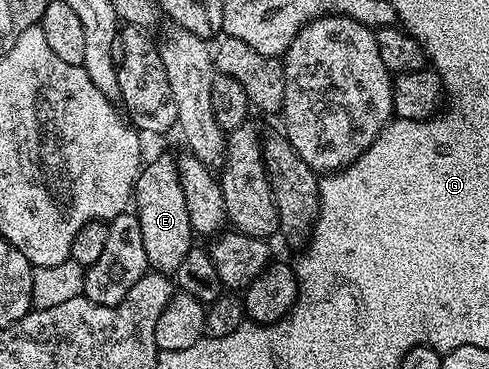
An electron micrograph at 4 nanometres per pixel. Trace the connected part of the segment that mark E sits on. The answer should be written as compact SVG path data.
M173 158L155 159L142 164L133 188L133 211L139 217L141 237L145 237L145 257L152 271L174 276L177 265L185 261L185 253L193 246L193 232L185 189L181 189L179 165Z

